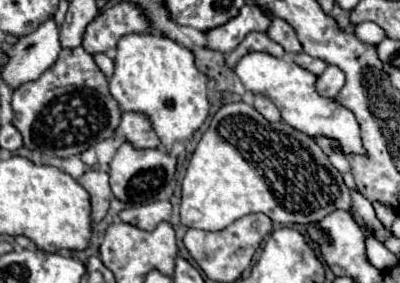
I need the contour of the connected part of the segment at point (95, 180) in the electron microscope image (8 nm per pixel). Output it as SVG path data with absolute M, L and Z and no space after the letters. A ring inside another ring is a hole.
M87 170L87 174L83 174L79 178L79 184L89 192L91 196L91 220L93 224L99 224L109 208L109 200L111 200L111 188L109 188L109 176L107 172L99 170Z

